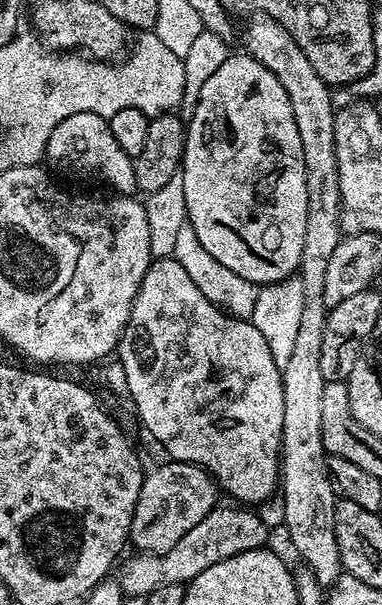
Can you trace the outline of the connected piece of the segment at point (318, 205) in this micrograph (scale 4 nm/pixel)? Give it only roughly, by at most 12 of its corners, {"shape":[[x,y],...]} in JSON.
{"shape":[[274,19],[247,53],[286,88],[306,164],[302,320],[282,369],[283,529],[342,573],[322,444],[326,267],[342,237],[333,91]]}

